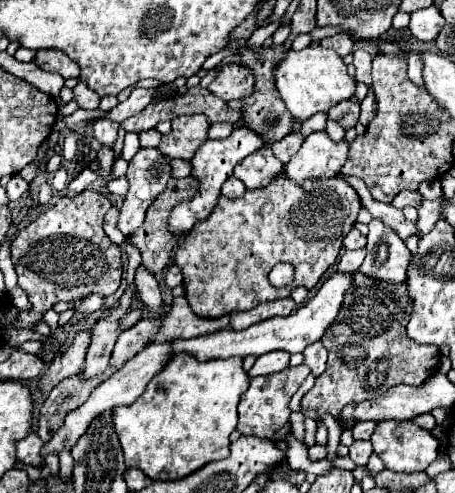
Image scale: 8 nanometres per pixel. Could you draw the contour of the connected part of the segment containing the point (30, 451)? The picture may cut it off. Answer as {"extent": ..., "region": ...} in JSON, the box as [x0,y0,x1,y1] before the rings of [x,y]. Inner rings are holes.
{"extent":[17,433,43,467],"region":[[[29,433],[29,437],[25,437],[17,443],[17,461],[31,465],[31,467],[43,467],[41,449],[43,449],[43,441],[39,439],[39,435]]]}

